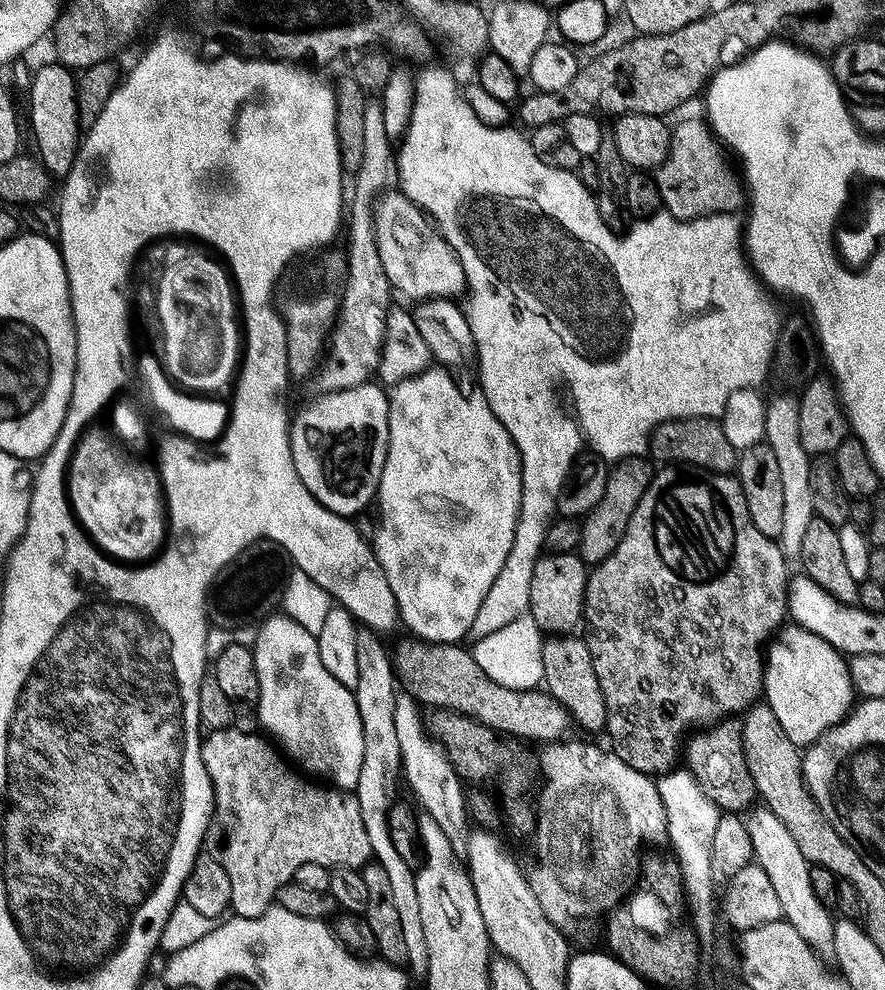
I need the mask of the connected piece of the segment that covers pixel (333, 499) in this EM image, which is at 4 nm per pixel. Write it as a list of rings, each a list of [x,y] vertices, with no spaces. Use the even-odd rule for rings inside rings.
[[[367,382],[349,389],[338,390],[337,392],[325,392],[315,397],[317,400],[309,402],[305,408],[295,409],[288,425],[288,437],[290,438],[291,456],[294,458],[294,470],[302,478],[303,485],[310,490],[314,498],[326,510],[330,510],[339,516],[355,517],[355,512],[360,512],[366,507],[370,500],[375,501],[380,491],[380,480],[382,478],[382,466],[386,462],[386,450],[388,449],[388,392],[379,383]]]

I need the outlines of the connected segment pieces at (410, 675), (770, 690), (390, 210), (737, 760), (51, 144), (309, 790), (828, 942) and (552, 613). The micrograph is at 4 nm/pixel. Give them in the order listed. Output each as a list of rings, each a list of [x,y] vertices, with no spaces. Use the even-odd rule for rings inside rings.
[[[419,638],[407,639],[393,649],[393,671],[419,705],[456,710],[476,718],[499,734],[539,742],[559,741],[567,735],[566,729],[571,728],[570,714],[551,694],[539,689],[518,690],[498,684],[485,674],[467,647],[464,649],[459,643],[431,644]]]
[[[792,622],[781,627],[774,639],[767,645],[764,662],[764,690],[763,699],[774,710],[774,718],[782,722],[782,730],[786,730],[786,738],[798,746],[815,744],[829,728],[839,724],[854,707],[854,689],[852,679],[848,673],[848,660],[842,653],[830,646],[818,634],[800,627]]]
[[[390,188],[380,194],[375,203],[374,224],[382,268],[399,295],[402,293],[412,302],[419,302],[458,298],[467,291],[465,271],[456,252],[435,229],[424,209],[404,192]]]
[[[727,717],[691,735],[684,746],[684,762],[705,795],[721,811],[741,813],[755,803],[758,793],[746,766],[743,721],[739,717]]]
[[[52,62],[37,70],[28,94],[28,114],[34,142],[39,152],[37,152],[39,161],[50,176],[58,180],[68,175],[79,151],[80,127],[75,100],[75,81],[71,69],[59,62]]]
[[[231,726],[209,731],[200,746],[202,762],[210,774],[216,803],[212,810],[212,821],[208,823],[208,831],[204,834],[204,848],[230,878],[231,911],[242,918],[258,918],[266,909],[273,907],[279,888],[293,881],[295,871],[300,866],[320,863],[331,870],[360,870],[373,859],[373,854],[355,794],[305,778],[275,747],[272,749],[267,744],[269,741],[263,735],[260,737],[252,732],[239,732],[237,728]]]
[[[763,806],[751,809],[745,817],[747,830],[752,838],[754,857],[757,864],[766,871],[770,884],[778,896],[780,911],[783,919],[794,926],[798,934],[823,960],[835,957],[834,924],[835,919],[831,909],[822,905],[816,898],[812,882],[810,882],[810,867],[801,850],[798,849],[794,838],[786,826],[778,821],[776,815]]]
[[[547,553],[541,555],[535,564],[533,577],[530,578],[530,602],[528,603],[529,615],[541,631],[551,635],[565,635],[575,631],[576,624],[580,624],[583,617],[585,582],[588,580],[588,566],[577,553]]]

